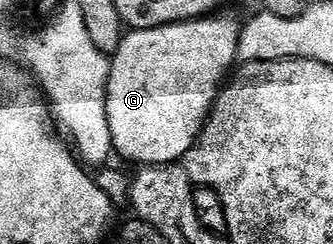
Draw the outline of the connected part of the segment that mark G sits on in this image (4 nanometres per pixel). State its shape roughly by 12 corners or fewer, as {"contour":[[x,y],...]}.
{"contour":[[242,23],[130,29],[107,124],[138,167],[197,143]]}

